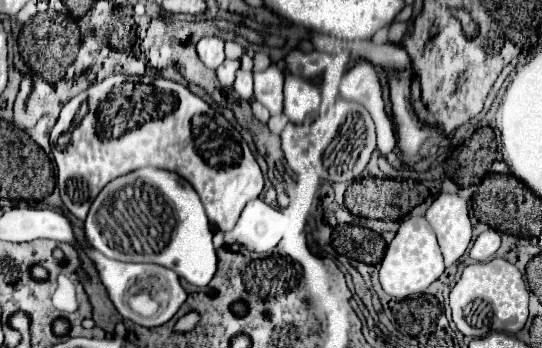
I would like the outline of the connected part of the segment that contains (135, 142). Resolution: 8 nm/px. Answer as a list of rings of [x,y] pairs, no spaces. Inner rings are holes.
[[[114,74],[102,80],[100,84],[92,84],[88,90],[74,96],[62,108],[58,122],[50,132],[50,144],[58,168],[58,186],[62,202],[78,220],[86,220],[92,200],[110,180],[144,166],[164,168],[188,180],[198,192],[208,220],[218,230],[232,230],[246,202],[258,198],[264,188],[262,170],[256,158],[252,156],[246,140],[240,136],[240,132],[222,114],[218,114],[212,106],[208,106],[202,98],[192,94],[186,86],[164,78]],[[200,146],[208,146],[208,162],[200,156],[202,152]]]

